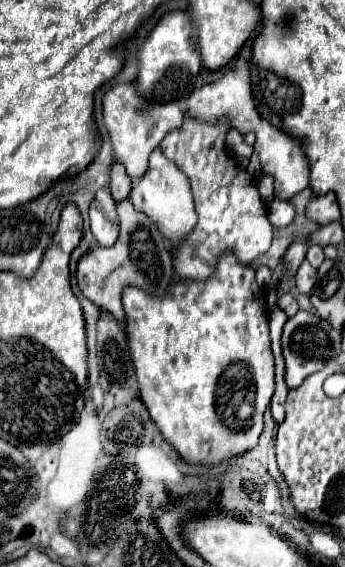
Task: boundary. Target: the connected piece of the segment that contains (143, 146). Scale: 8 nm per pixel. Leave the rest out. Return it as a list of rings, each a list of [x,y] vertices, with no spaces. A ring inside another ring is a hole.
[[[117,84],[103,96],[103,120],[109,130],[115,158],[119,164],[127,168],[127,174],[131,178],[141,178],[147,170],[149,154],[161,144],[167,132],[179,128],[183,124],[185,112],[179,106],[179,102],[167,102],[167,104],[155,104],[147,102],[143,96],[135,94],[133,84]]]

